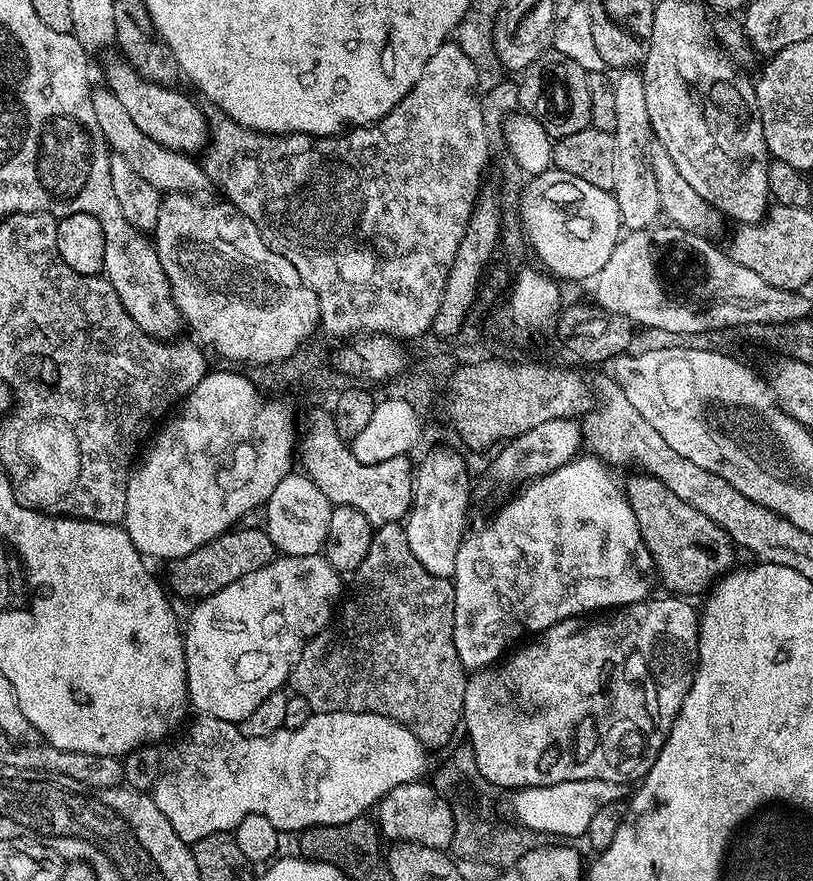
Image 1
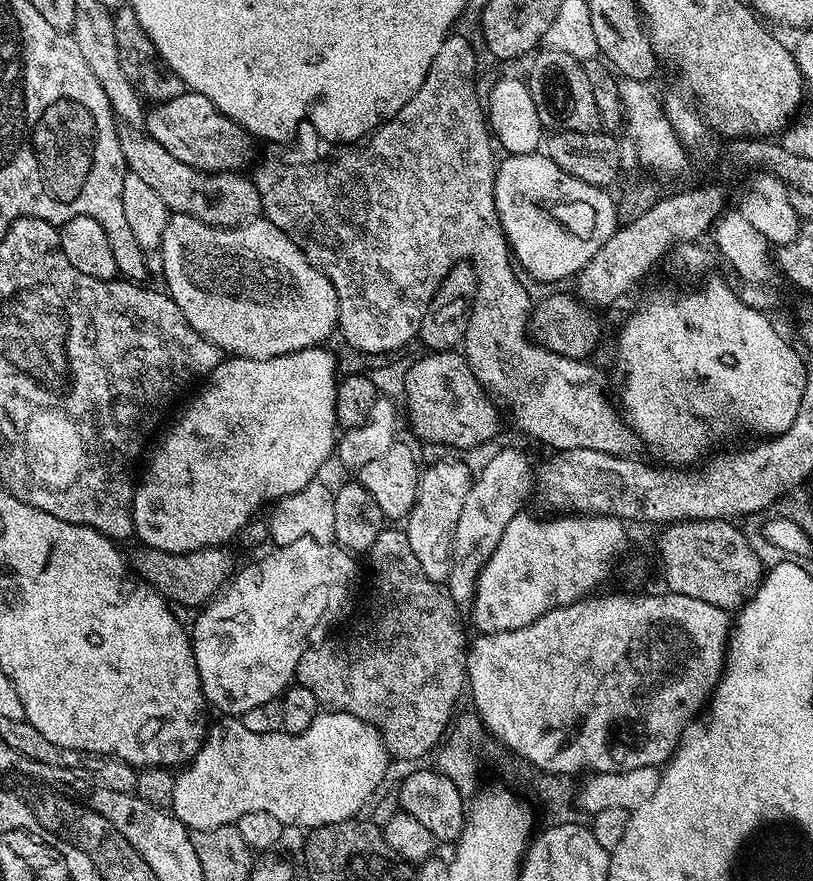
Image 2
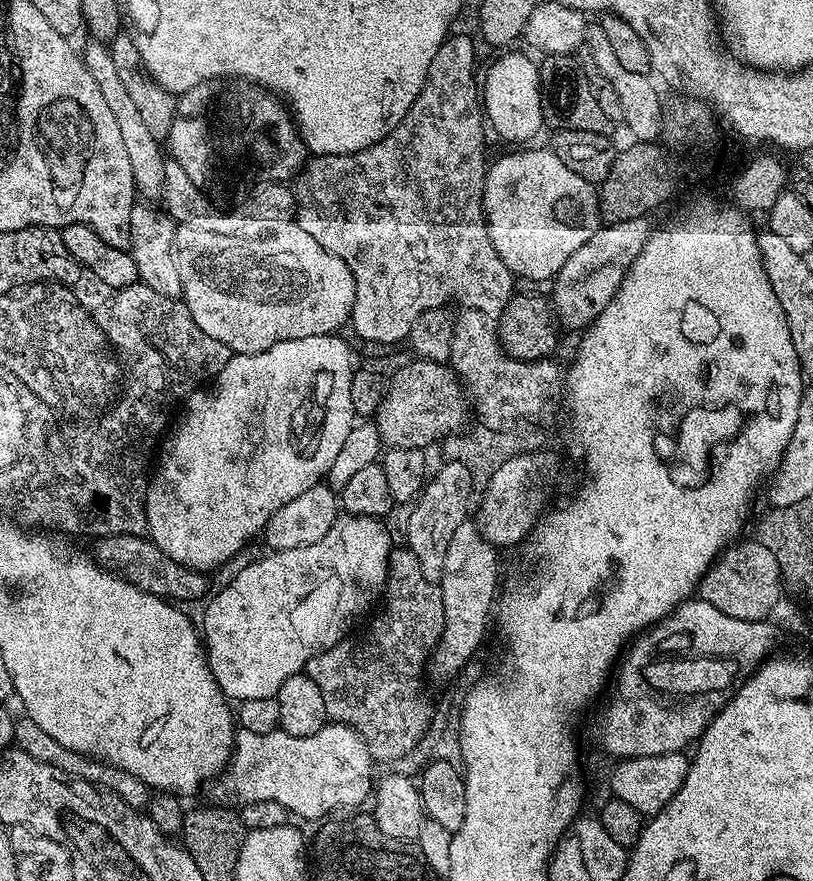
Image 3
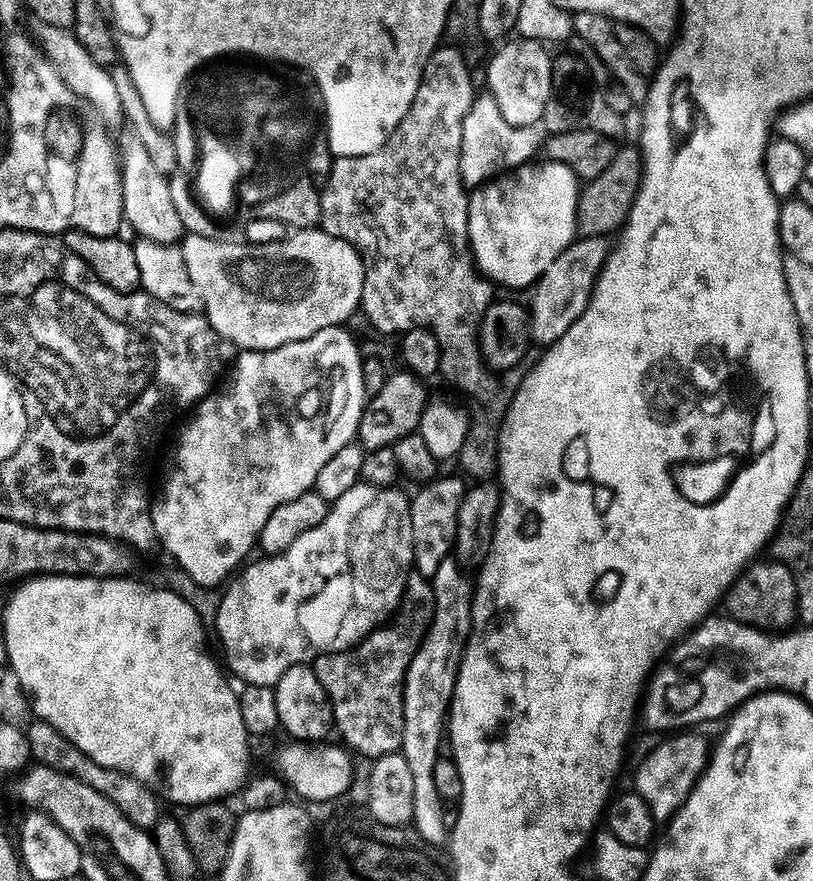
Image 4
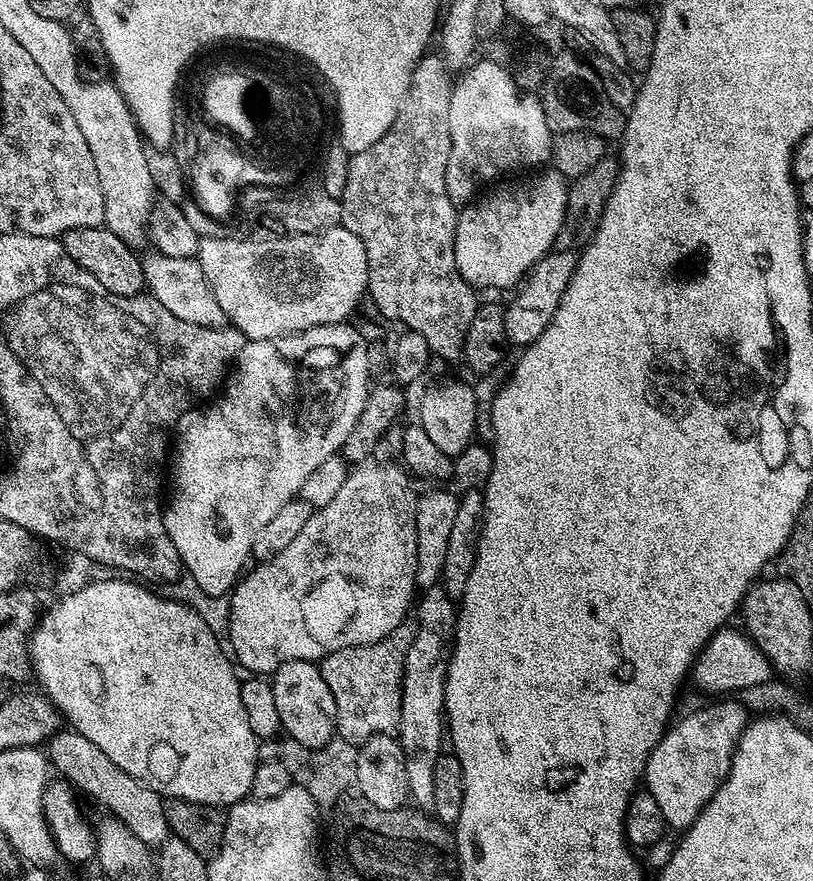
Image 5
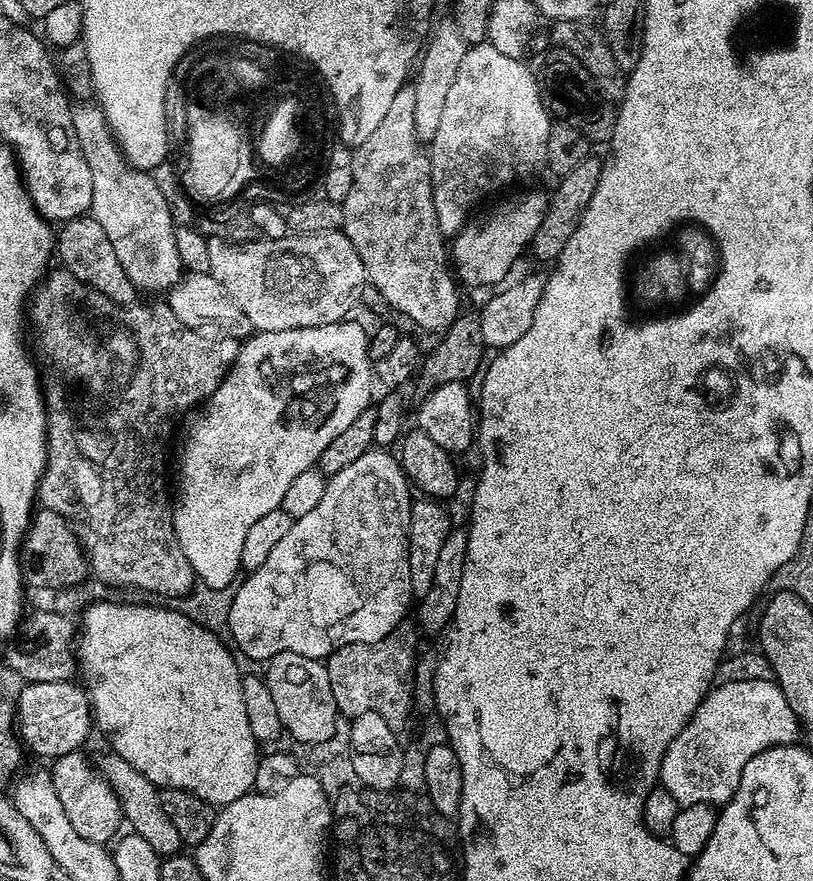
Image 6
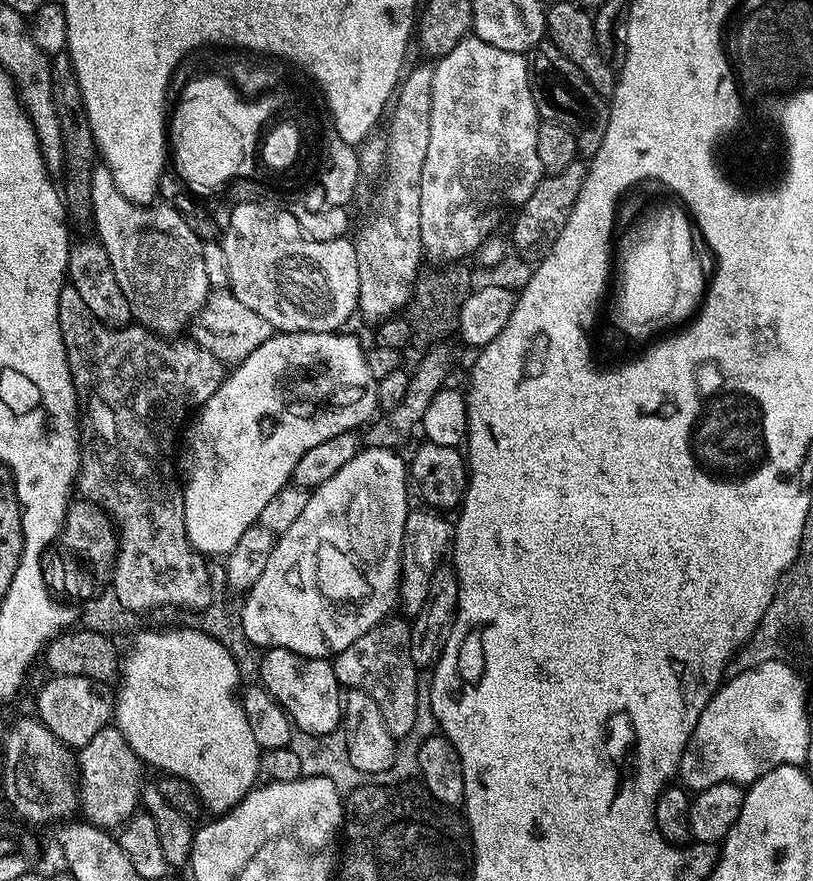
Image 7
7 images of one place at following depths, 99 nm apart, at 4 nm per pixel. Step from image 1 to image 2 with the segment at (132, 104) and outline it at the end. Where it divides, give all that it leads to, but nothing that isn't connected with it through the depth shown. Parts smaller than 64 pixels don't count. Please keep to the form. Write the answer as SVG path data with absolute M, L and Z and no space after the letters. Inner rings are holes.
M186 90L178 98L170 98L146 112L146 132L154 142L174 154L179 161L196 167L198 171L235 173L248 160L252 152L253 137L239 124L217 112L204 96Z

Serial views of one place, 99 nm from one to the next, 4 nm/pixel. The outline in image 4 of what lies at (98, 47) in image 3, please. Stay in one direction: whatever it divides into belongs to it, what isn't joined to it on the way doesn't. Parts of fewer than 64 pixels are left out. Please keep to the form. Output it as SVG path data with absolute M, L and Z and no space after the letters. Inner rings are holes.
M126 130L118 140L118 159L123 182L123 212L125 223L143 240L162 242L163 245L179 243L185 235L180 217L173 205L169 177L159 173L141 138L133 130Z

